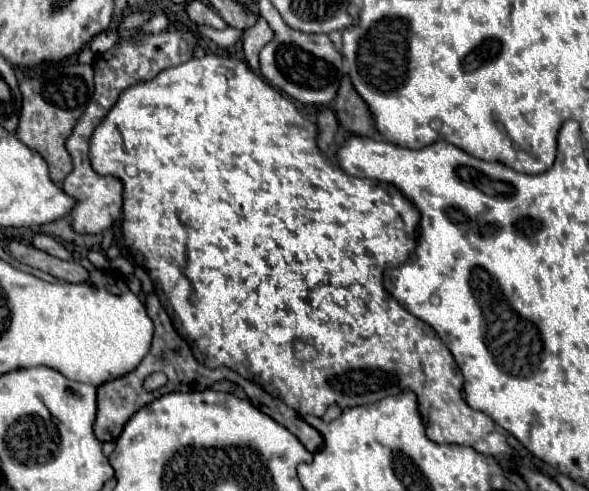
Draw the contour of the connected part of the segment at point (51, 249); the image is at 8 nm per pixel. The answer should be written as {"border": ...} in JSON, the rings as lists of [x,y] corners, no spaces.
{"border":[[[36,234],[36,236],[32,238],[32,244],[34,244],[38,250],[48,252],[50,256],[56,256],[56,258],[60,258],[60,260],[70,260],[70,252],[68,252],[54,236]]]}

